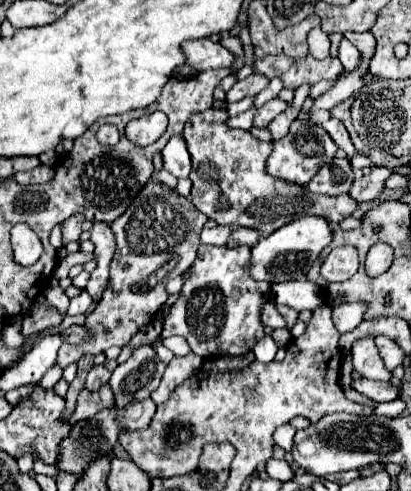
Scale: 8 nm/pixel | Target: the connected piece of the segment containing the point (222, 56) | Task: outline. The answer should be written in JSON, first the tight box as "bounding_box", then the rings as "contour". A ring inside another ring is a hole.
{"bounding_box":[181,38,235,72],"contour":[[[211,38],[183,42],[181,50],[185,54],[185,64],[191,66],[195,72],[225,68],[235,62],[235,56],[227,48],[223,48],[217,40],[211,40]]]}

